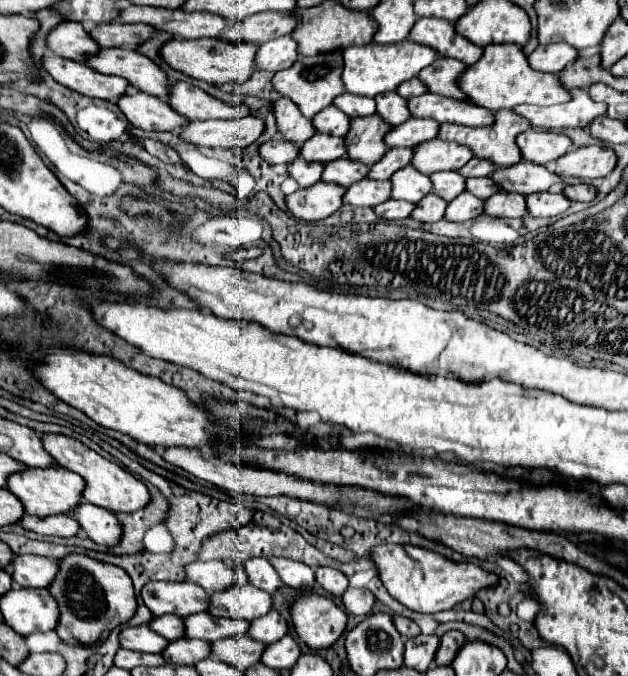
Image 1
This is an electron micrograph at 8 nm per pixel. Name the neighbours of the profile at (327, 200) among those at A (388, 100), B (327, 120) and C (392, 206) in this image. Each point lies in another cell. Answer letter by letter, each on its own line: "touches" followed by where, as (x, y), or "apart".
A: apart
B: apart
C: apart

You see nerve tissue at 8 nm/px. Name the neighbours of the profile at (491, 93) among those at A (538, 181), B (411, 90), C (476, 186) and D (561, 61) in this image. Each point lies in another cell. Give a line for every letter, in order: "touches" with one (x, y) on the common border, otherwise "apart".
A: apart
B: apart
C: apart
D: touches (539, 69)

